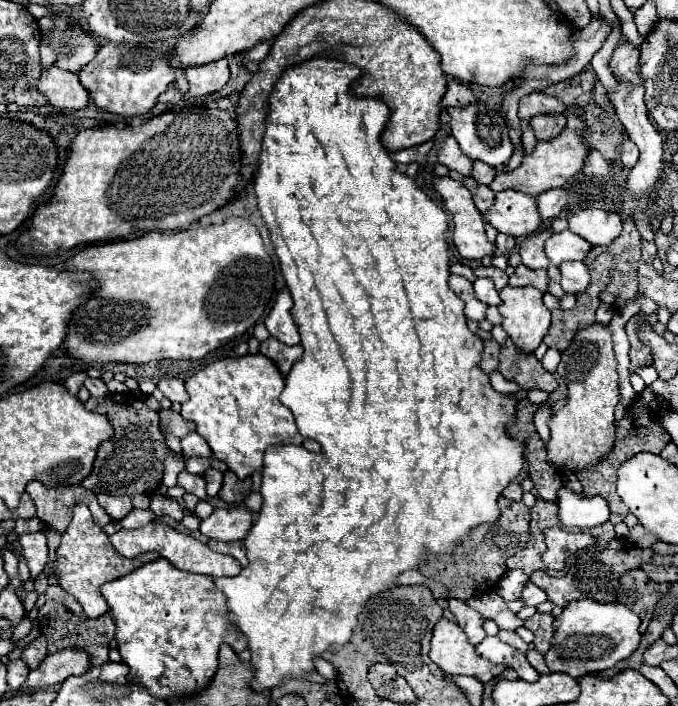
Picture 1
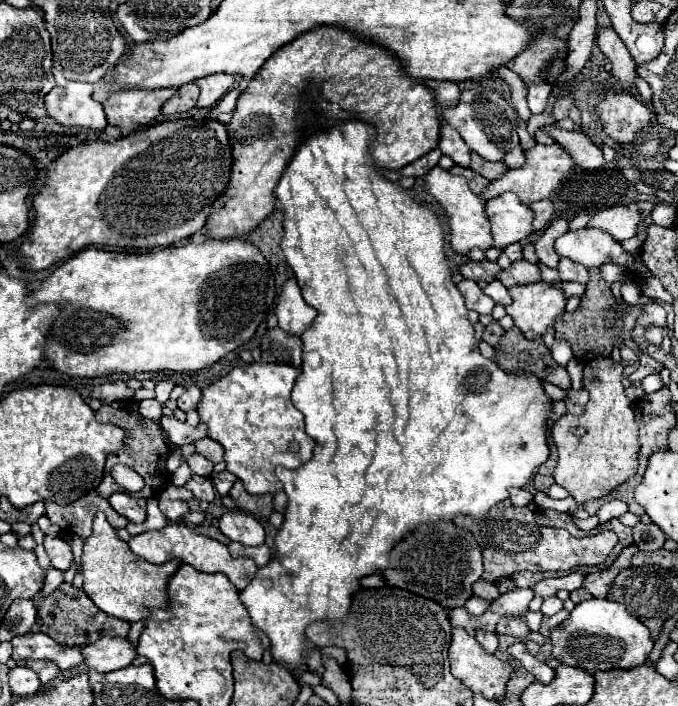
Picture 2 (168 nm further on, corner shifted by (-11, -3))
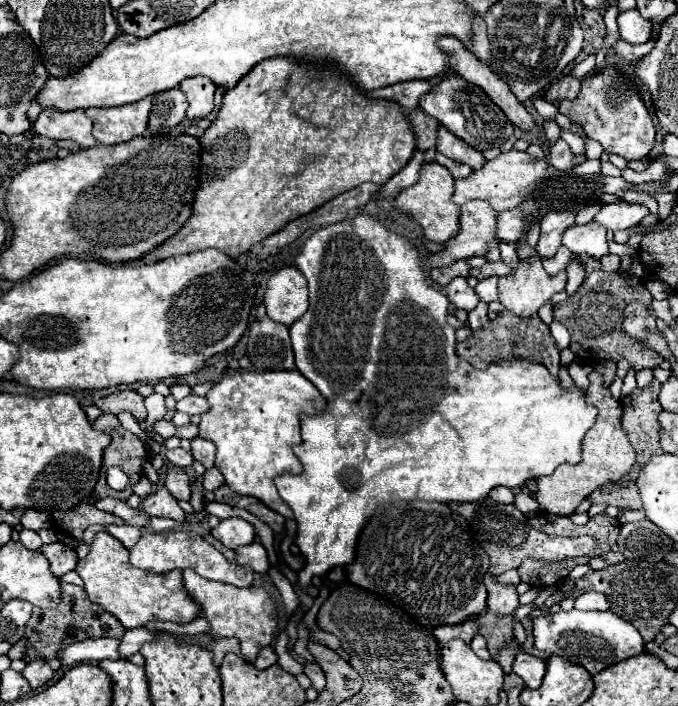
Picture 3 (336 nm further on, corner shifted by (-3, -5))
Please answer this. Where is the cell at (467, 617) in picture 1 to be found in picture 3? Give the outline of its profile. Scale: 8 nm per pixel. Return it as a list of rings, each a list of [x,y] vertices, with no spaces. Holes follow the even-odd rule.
[[[474,635],[470,647],[472,647],[472,651],[474,651],[478,657],[482,657],[482,659],[490,659],[490,653],[488,653],[488,649],[486,649],[486,639],[484,639],[482,635]]]

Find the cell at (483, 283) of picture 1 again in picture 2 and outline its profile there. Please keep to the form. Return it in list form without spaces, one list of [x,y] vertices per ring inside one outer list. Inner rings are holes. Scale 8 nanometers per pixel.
[[[492,281],[492,283],[488,283],[488,287],[484,289],[484,293],[488,295],[488,297],[492,297],[498,305],[510,305],[512,303],[512,299],[510,299],[510,295],[508,295],[508,289],[500,283],[500,281]]]

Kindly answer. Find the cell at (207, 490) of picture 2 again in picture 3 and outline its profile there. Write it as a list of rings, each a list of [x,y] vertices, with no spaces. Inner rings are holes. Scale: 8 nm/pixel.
[[[170,467],[166,471],[166,489],[170,491],[170,495],[178,501],[188,501],[190,499],[190,479],[184,473],[184,469],[178,467]]]

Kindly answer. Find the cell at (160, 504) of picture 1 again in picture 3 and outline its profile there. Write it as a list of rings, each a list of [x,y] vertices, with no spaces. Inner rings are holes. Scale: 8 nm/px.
[[[156,487],[152,495],[142,499],[142,509],[150,517],[166,517],[174,521],[184,521],[186,513],[180,509],[178,501],[168,493],[166,487]]]

